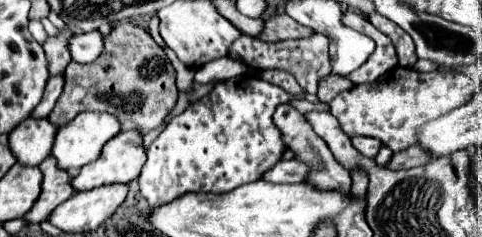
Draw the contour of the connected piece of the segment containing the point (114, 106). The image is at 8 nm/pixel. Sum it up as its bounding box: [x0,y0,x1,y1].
[49,23,177,135]

